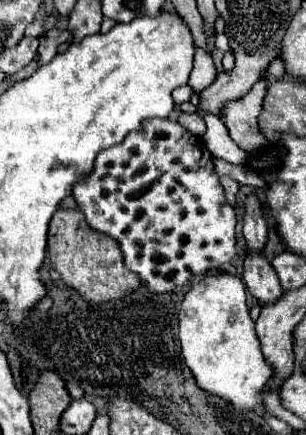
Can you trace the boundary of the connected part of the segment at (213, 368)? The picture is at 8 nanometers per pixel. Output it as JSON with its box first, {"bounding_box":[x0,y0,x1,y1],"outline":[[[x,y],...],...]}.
{"bounding_box":[179,275,273,411],"outline":[[[213,275],[195,283],[179,311],[181,353],[199,389],[229,401],[241,411],[261,411],[263,387],[273,375],[261,353],[259,339],[245,303],[245,285],[231,275]]]}

